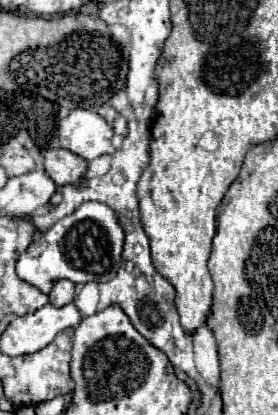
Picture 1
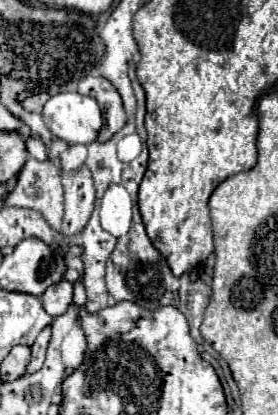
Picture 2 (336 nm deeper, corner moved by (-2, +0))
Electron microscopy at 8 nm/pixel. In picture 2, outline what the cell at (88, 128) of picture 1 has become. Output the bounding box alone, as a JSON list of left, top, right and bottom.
[42,92,102,144]

